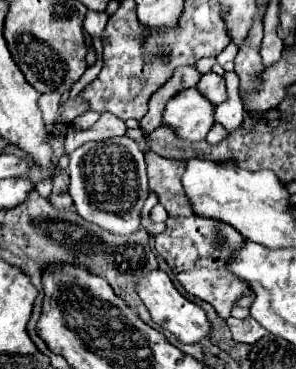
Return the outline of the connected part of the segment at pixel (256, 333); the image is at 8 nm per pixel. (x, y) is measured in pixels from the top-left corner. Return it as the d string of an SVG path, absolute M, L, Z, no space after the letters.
M252 316L242 318L242 320L238 320L238 318L228 318L226 322L228 322L230 332L232 332L232 338L234 338L236 342L254 344L256 340L260 340L260 338L266 334L266 330L264 330L260 324L256 324L256 320L254 320Z

